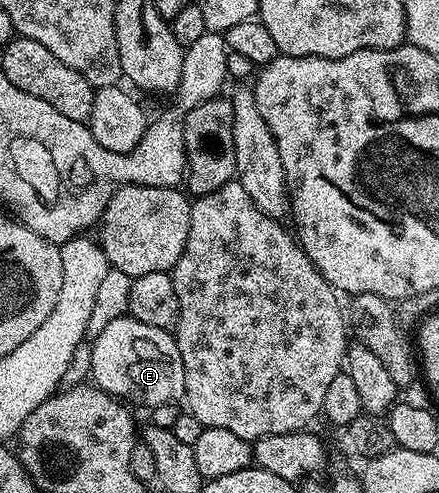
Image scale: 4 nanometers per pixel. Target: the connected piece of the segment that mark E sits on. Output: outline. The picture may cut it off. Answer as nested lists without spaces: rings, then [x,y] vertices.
[[[126,316],[111,320],[111,324],[107,324],[92,341],[89,366],[93,369],[92,381],[98,390],[105,390],[129,404],[138,402],[144,408],[184,399],[183,356],[179,356],[176,337],[169,330]]]

